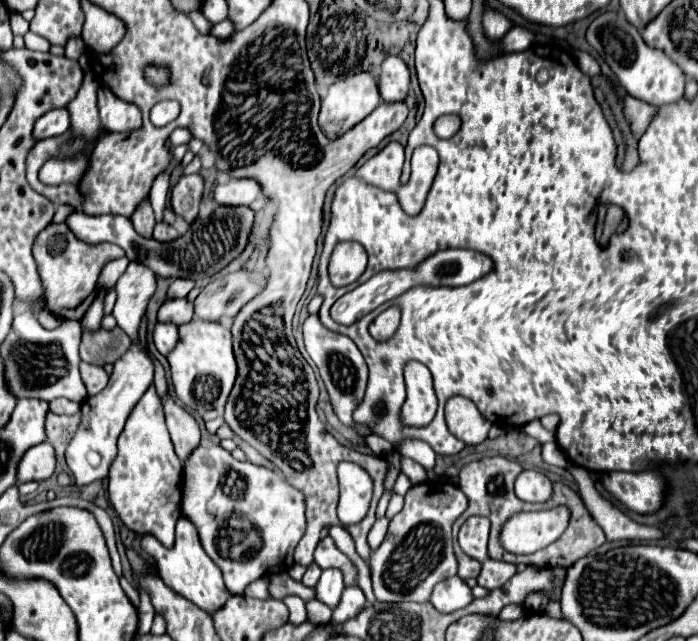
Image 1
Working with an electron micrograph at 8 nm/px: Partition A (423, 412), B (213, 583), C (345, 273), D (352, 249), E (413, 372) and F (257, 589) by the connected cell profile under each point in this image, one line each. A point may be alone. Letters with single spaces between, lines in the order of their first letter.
A E
B
C D
F

